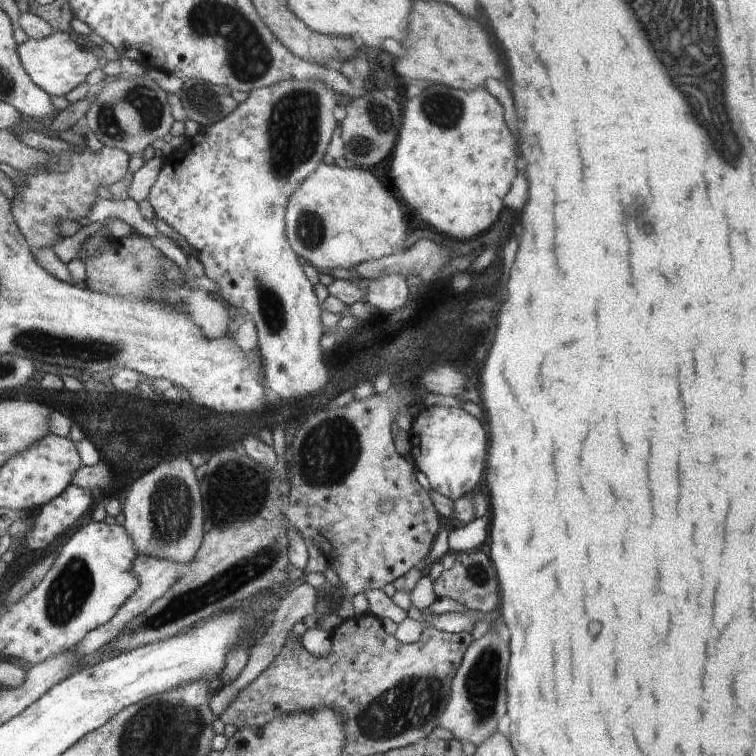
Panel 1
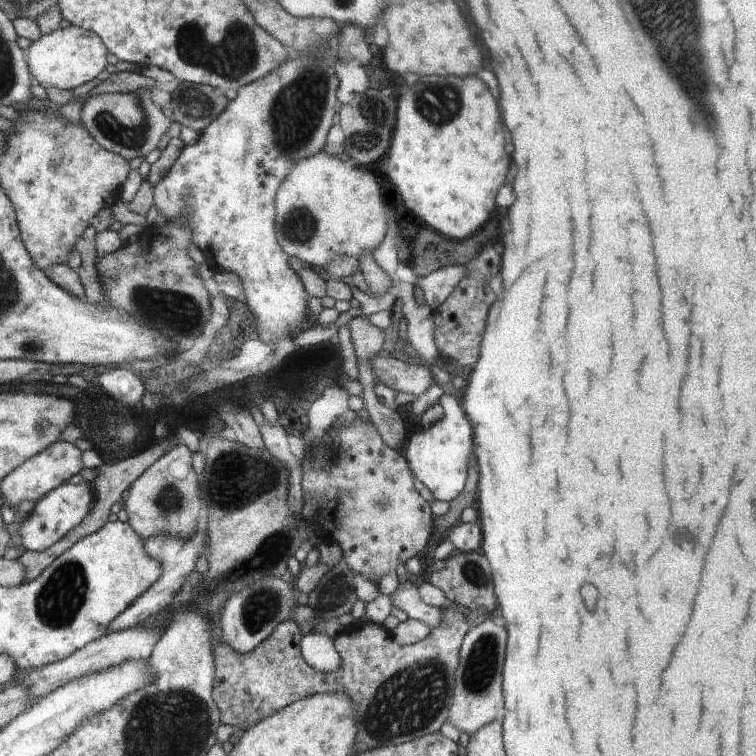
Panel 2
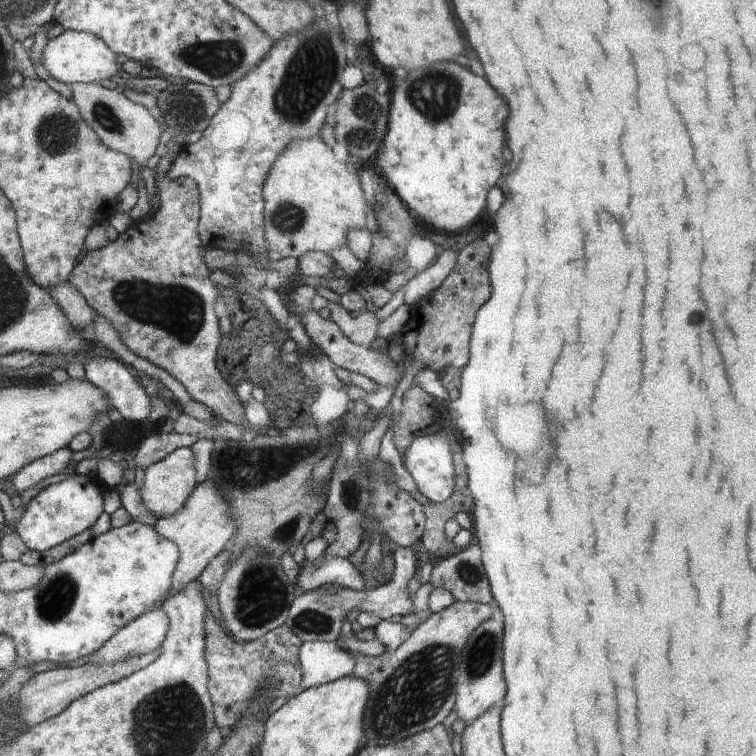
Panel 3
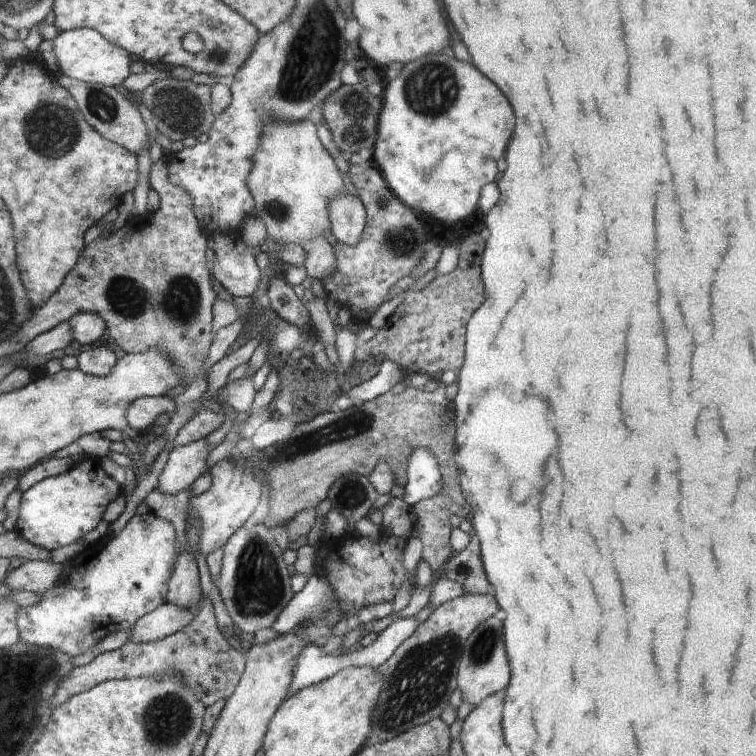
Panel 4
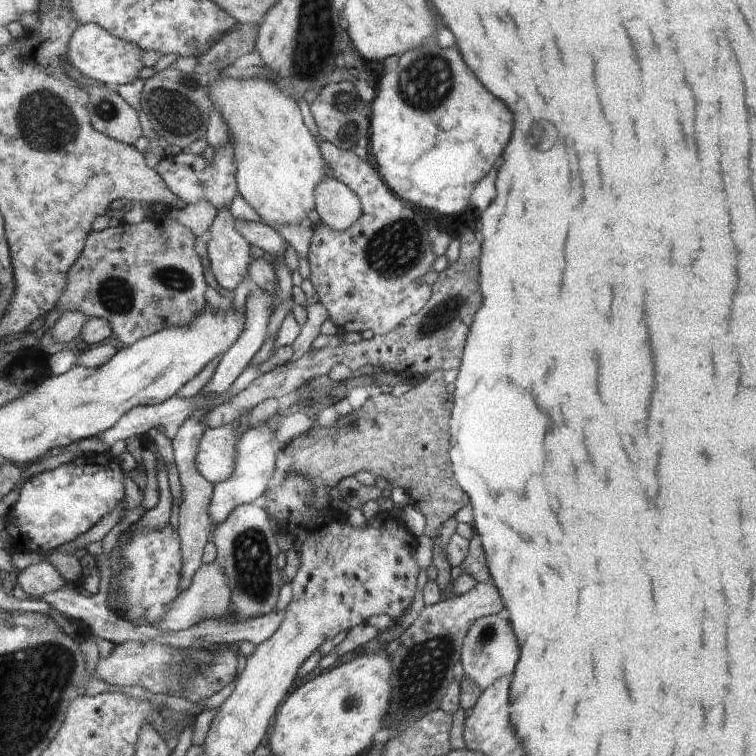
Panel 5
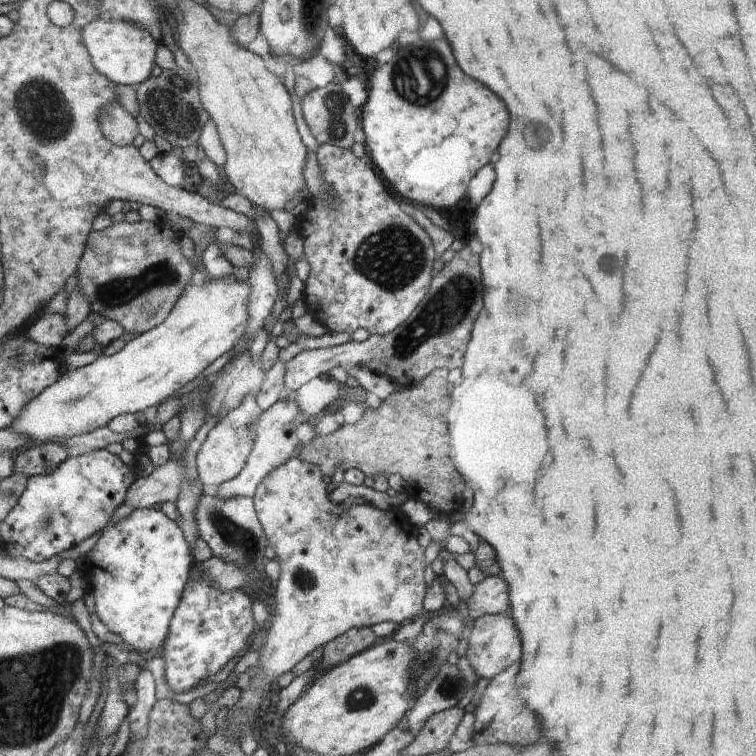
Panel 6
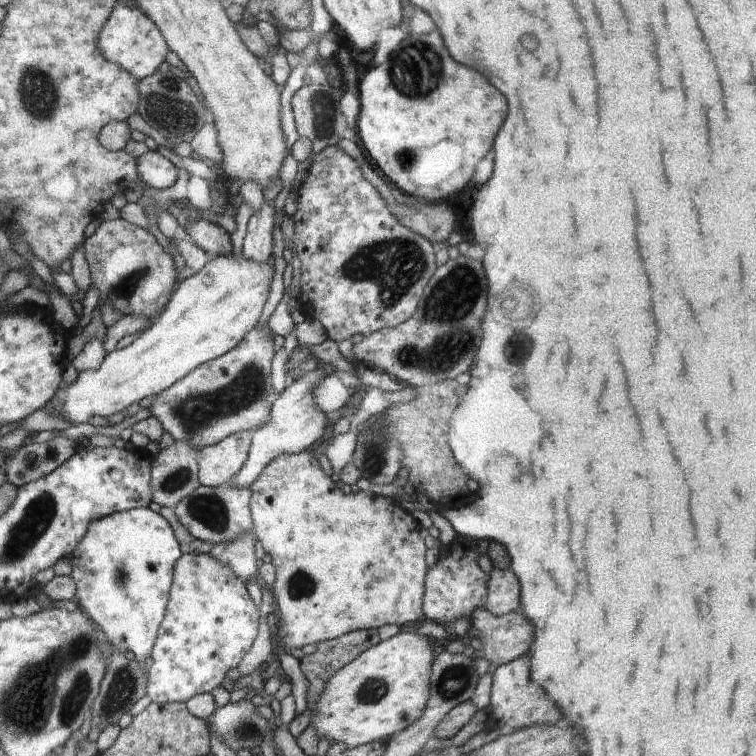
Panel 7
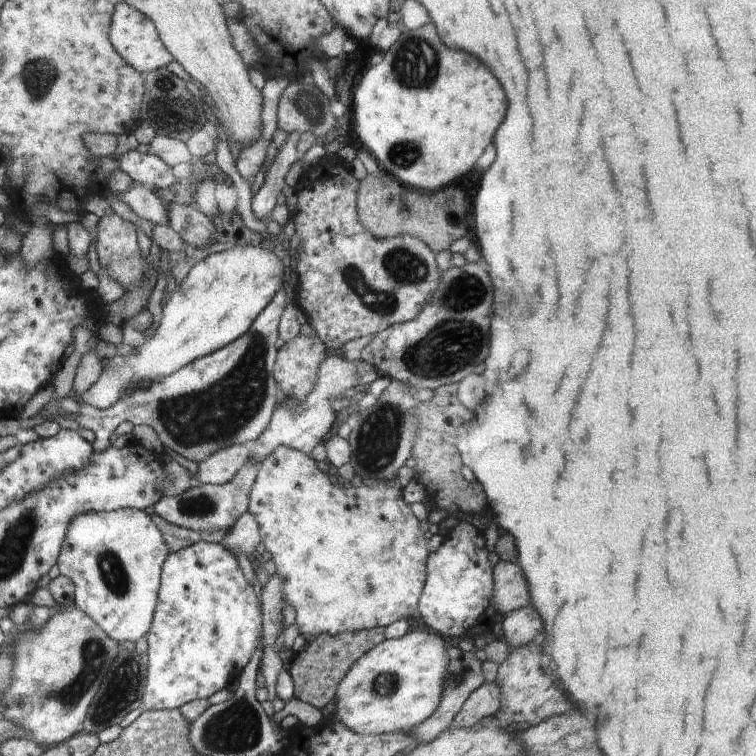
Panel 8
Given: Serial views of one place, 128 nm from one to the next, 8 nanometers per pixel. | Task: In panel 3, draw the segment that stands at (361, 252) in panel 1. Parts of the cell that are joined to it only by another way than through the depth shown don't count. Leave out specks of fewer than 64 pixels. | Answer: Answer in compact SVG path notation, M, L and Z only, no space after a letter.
M319 136L293 142L281 153L270 169L264 184L265 237L269 243L268 258L277 261L290 256L300 259L304 253L318 251L332 254L336 248L348 241L349 231L366 228L366 200L356 171L348 170L334 158L334 152L320 140Z

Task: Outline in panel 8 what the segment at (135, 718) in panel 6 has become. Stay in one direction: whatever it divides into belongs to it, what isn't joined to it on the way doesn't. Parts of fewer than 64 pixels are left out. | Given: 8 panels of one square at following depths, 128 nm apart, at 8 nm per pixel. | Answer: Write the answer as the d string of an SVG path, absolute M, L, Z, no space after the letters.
M118 509L86 512L73 518L69 526L68 540L57 558L61 575L66 575L75 586L74 602L81 611L85 611L116 642L138 642L144 638L152 626L154 608L160 590L160 574L162 564L170 554L162 532L152 522L144 510Z

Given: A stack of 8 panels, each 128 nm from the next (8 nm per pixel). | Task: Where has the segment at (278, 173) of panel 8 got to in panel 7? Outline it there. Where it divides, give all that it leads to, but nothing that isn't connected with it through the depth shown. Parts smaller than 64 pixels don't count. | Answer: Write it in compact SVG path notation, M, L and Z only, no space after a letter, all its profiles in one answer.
M272 203L260 204L258 212L252 212L243 240L242 254L254 262L267 262L272 254L272 231L275 210Z

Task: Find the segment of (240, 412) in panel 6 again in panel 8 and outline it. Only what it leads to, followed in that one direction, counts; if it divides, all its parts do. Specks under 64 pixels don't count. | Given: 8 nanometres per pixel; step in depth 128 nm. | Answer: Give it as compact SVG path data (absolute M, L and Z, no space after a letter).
M229 445L198 463L196 478L201 484L223 485L233 480L249 461L249 445Z

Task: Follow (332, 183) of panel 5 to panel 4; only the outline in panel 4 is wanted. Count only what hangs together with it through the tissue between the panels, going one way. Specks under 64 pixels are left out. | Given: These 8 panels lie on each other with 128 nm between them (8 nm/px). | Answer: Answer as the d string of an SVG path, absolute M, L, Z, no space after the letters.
M348 191L332 198L329 202L329 217L332 219L330 230L337 242L356 246L367 220L365 206L360 198Z

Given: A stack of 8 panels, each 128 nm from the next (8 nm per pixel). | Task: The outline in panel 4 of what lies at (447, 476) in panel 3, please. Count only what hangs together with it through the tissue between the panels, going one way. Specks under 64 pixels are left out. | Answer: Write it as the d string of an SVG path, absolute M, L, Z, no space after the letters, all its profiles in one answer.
M422 448L408 460L408 480L402 500L414 506L424 498L432 498L444 488L444 475L438 459L430 450Z

